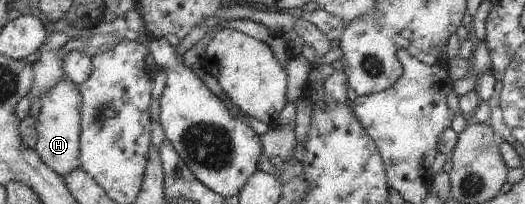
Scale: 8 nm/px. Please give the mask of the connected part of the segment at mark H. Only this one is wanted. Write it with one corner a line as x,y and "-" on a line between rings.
64,77
52,90
42,96
39,114
36,116
38,133
35,151
42,162
59,174
63,180
66,175
81,168
79,140
81,133
82,95
77,84

